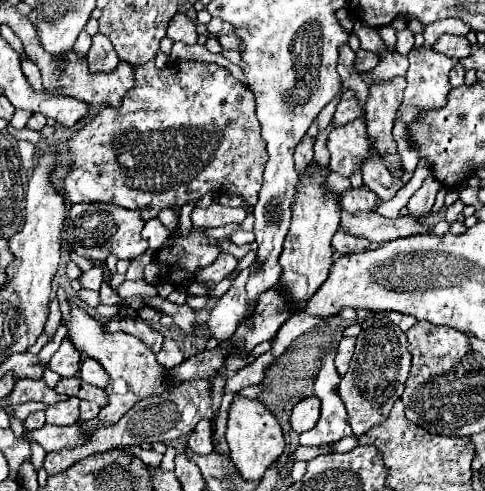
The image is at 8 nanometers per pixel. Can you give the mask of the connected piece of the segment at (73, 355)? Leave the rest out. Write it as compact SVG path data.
M65 338L59 346L59 350L51 356L51 360L47 362L47 366L57 372L59 376L77 376L79 372L79 352L75 350L75 346Z

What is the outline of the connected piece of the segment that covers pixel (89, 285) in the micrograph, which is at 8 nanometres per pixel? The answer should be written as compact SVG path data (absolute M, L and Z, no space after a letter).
M94 266L89 271L83 272L83 274L79 277L79 281L83 288L94 291L99 291L102 280L103 271L99 266Z

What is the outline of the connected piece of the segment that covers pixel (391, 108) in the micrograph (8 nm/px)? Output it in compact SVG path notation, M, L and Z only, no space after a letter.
M397 76L385 84L369 85L365 120L367 120L367 128L371 132L371 138L375 140L375 148L379 148L379 152L395 152L397 154L397 144L393 140L391 130L393 130L395 112L403 100L405 84L407 84L405 78Z

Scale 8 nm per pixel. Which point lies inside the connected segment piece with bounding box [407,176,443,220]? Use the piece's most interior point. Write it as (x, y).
(421, 202)

